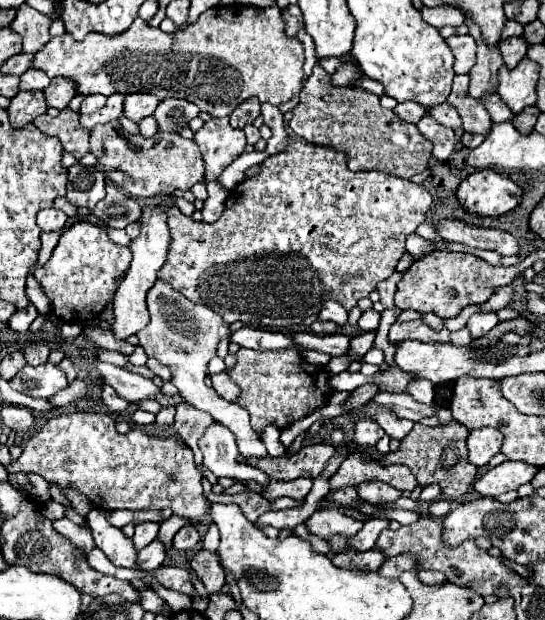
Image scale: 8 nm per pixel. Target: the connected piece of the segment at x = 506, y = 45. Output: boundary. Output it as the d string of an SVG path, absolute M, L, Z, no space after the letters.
M519 36L519 38L507 38L507 40L501 40L499 42L499 50L501 50L501 56L503 56L503 62L509 70L513 70L517 66L517 62L521 58L525 58L525 52L527 52L527 42Z

